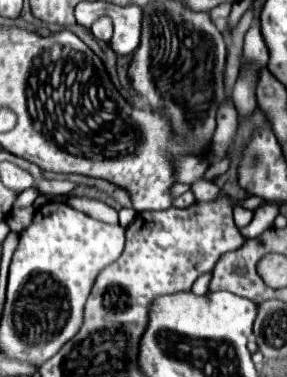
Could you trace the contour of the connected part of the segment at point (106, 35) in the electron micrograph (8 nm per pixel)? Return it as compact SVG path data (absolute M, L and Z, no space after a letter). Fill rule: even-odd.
M102 16L92 24L90 30L92 30L94 38L98 38L102 42L110 42L110 38L112 38L112 20L108 16Z

